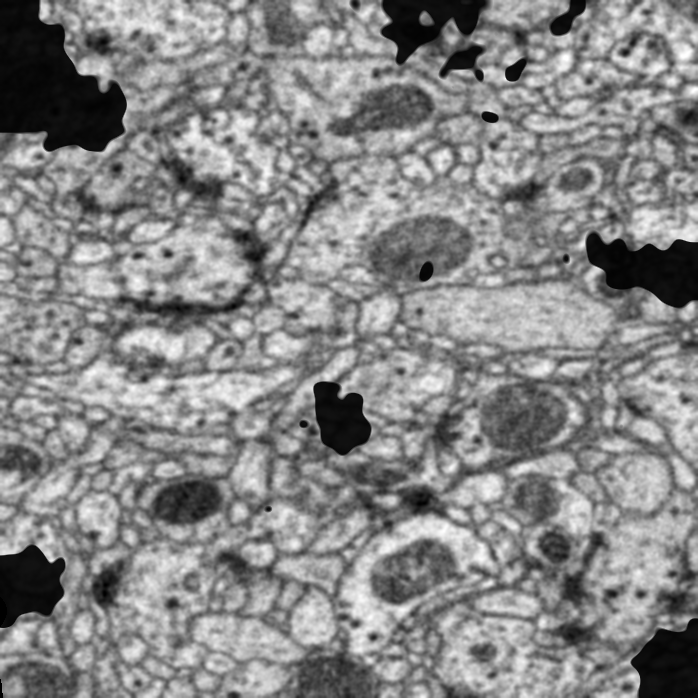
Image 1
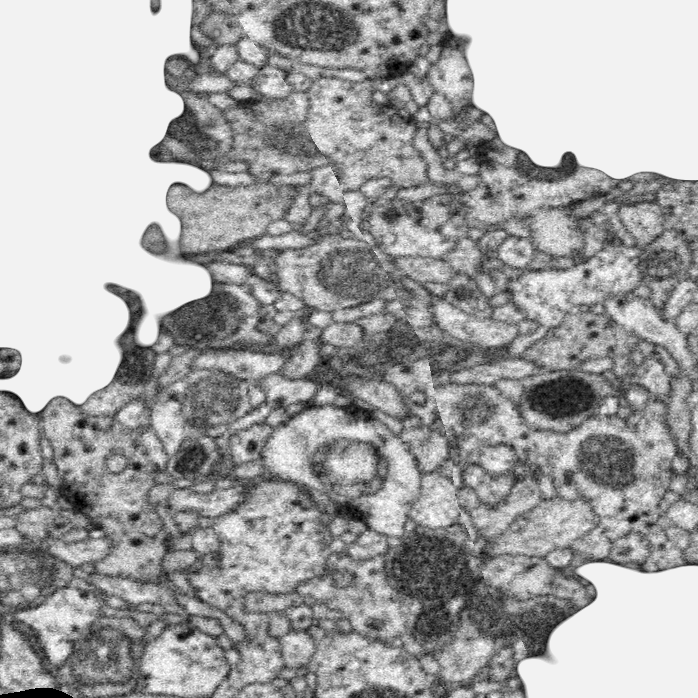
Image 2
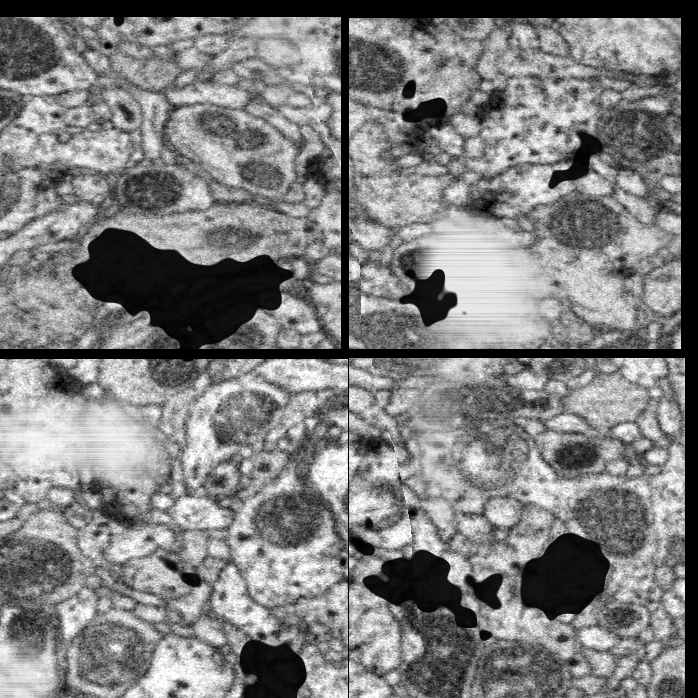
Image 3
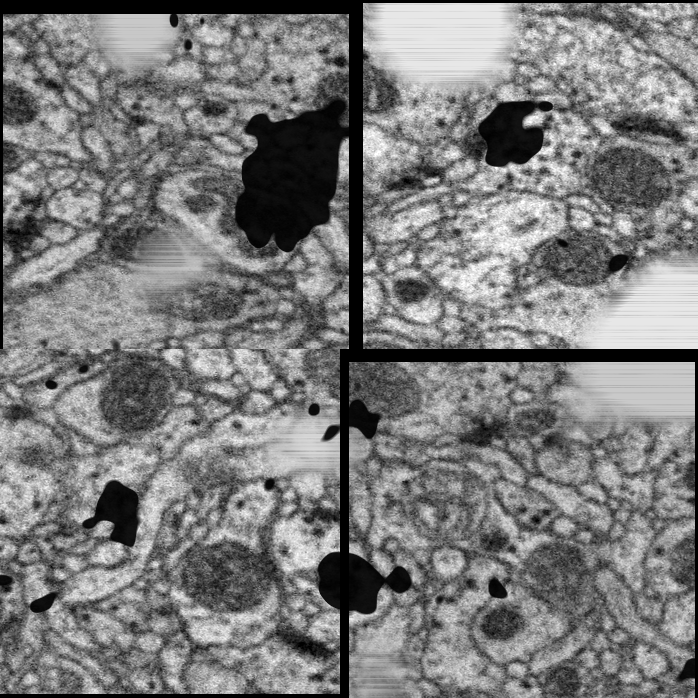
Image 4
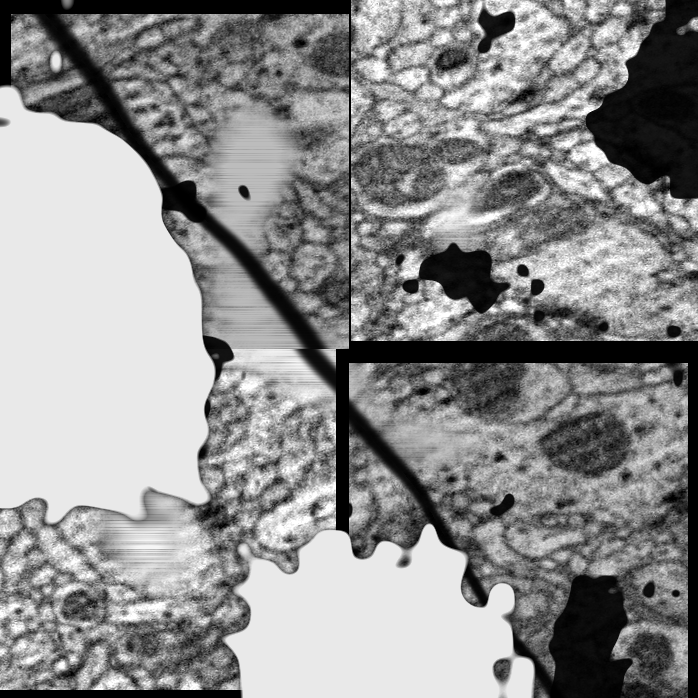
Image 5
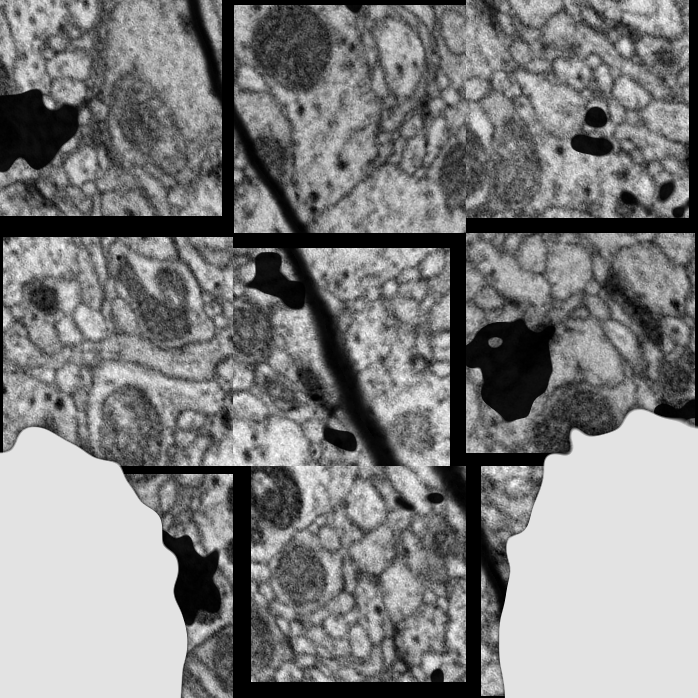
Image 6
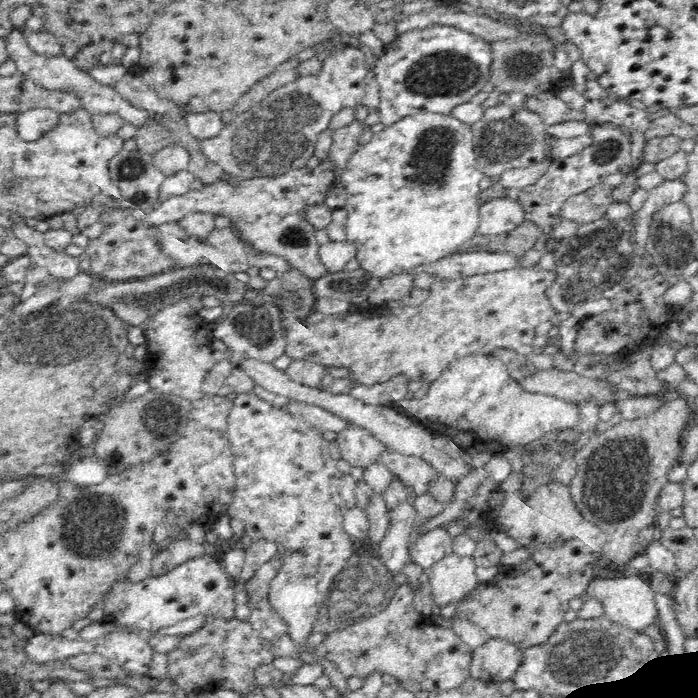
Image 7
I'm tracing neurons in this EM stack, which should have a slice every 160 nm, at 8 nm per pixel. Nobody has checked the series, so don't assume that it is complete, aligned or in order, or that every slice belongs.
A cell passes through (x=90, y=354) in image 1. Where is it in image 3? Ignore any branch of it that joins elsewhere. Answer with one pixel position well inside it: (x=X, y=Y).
(x=664, y=291)

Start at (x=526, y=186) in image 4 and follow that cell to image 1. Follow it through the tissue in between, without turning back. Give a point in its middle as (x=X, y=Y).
(x=213, y=147)

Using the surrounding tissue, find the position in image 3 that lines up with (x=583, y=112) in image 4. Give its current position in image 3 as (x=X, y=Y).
(x=581, y=76)

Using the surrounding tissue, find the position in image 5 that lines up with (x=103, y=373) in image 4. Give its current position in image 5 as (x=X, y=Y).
(x=537, y=336)

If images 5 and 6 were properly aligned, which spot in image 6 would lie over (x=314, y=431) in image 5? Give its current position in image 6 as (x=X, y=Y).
(x=393, y=333)

